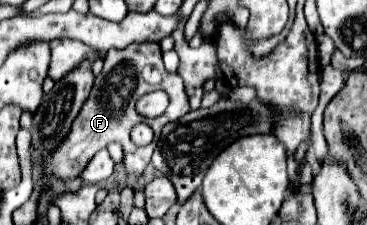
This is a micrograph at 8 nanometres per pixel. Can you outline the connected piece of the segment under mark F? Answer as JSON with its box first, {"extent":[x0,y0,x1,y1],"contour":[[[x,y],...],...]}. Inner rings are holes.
{"extent":[41,42,189,182],"contour":[[[133,42],[123,50],[111,50],[105,56],[105,66],[99,76],[95,76],[93,90],[89,98],[85,100],[79,116],[73,120],[67,136],[63,142],[57,144],[55,150],[45,152],[41,158],[41,170],[47,180],[69,180],[79,178],[83,168],[89,164],[89,160],[103,148],[107,148],[111,142],[117,142],[125,150],[125,170],[131,182],[137,180],[137,176],[145,170],[145,166],[151,162],[151,154],[157,146],[153,140],[149,146],[139,148],[131,142],[129,132],[137,122],[147,122],[155,130],[155,138],[161,136],[161,128],[173,120],[179,120],[189,112],[189,102],[185,94],[185,86],[179,74],[167,74],[163,60],[161,60],[161,48],[155,42]],[[153,90],[165,90],[169,94],[169,106],[167,110],[157,118],[143,118],[135,110],[137,100]]]}

